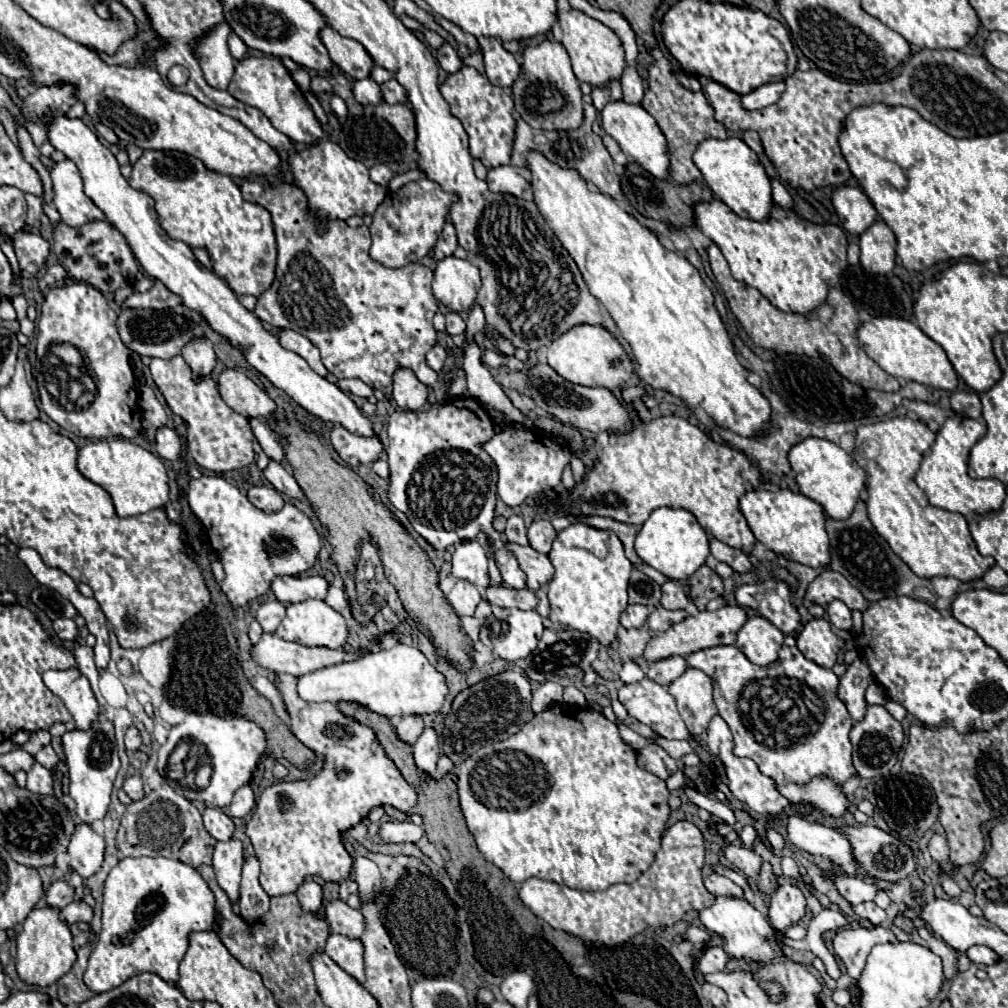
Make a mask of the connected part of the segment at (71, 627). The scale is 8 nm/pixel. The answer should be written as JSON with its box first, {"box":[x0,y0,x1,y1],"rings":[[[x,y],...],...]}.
{"box":[53,618,79,640],"rings":[[[57,618],[57,620],[53,622],[53,630],[57,632],[57,636],[59,636],[61,640],[75,640],[75,638],[79,636],[77,624],[75,624],[73,620],[69,620],[69,618]]]}

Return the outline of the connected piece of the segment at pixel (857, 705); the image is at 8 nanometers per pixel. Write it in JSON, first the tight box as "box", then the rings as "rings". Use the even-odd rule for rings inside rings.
{"box":[839,658,873,720],"rings":[[[857,658],[853,664],[847,666],[847,672],[839,680],[839,698],[847,706],[853,720],[863,720],[867,702],[865,702],[865,690],[873,682],[871,670],[865,662],[865,658]]]}

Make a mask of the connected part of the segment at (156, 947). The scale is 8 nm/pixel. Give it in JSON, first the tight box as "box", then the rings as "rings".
{"box":[85,858,215,994],"rings":[[[123,858],[119,864],[109,872],[105,880],[105,894],[103,894],[103,928],[99,934],[99,942],[89,956],[89,966],[85,970],[85,984],[101,994],[111,988],[117,988],[127,978],[153,972],[161,976],[165,982],[177,982],[179,962],[183,960],[189,944],[189,932],[193,930],[211,930],[215,924],[215,898],[209,890],[207,882],[197,874],[195,868],[175,860],[175,858]]]}

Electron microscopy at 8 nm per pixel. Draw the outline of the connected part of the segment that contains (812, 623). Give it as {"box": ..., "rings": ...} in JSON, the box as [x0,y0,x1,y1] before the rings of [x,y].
{"box":[797,618,839,668],"rings":[[[813,618],[797,632],[797,648],[807,660],[831,668],[839,654],[839,638],[833,634],[831,624],[823,618]]]}

